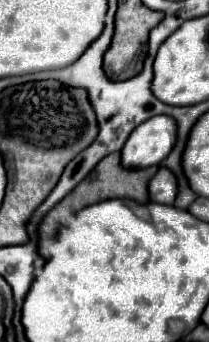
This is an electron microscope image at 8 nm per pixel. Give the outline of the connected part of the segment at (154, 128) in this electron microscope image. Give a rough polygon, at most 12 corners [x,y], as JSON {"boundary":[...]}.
{"boundary":[[171,116],[137,126],[121,148],[129,170],[157,166],[171,152]]}

